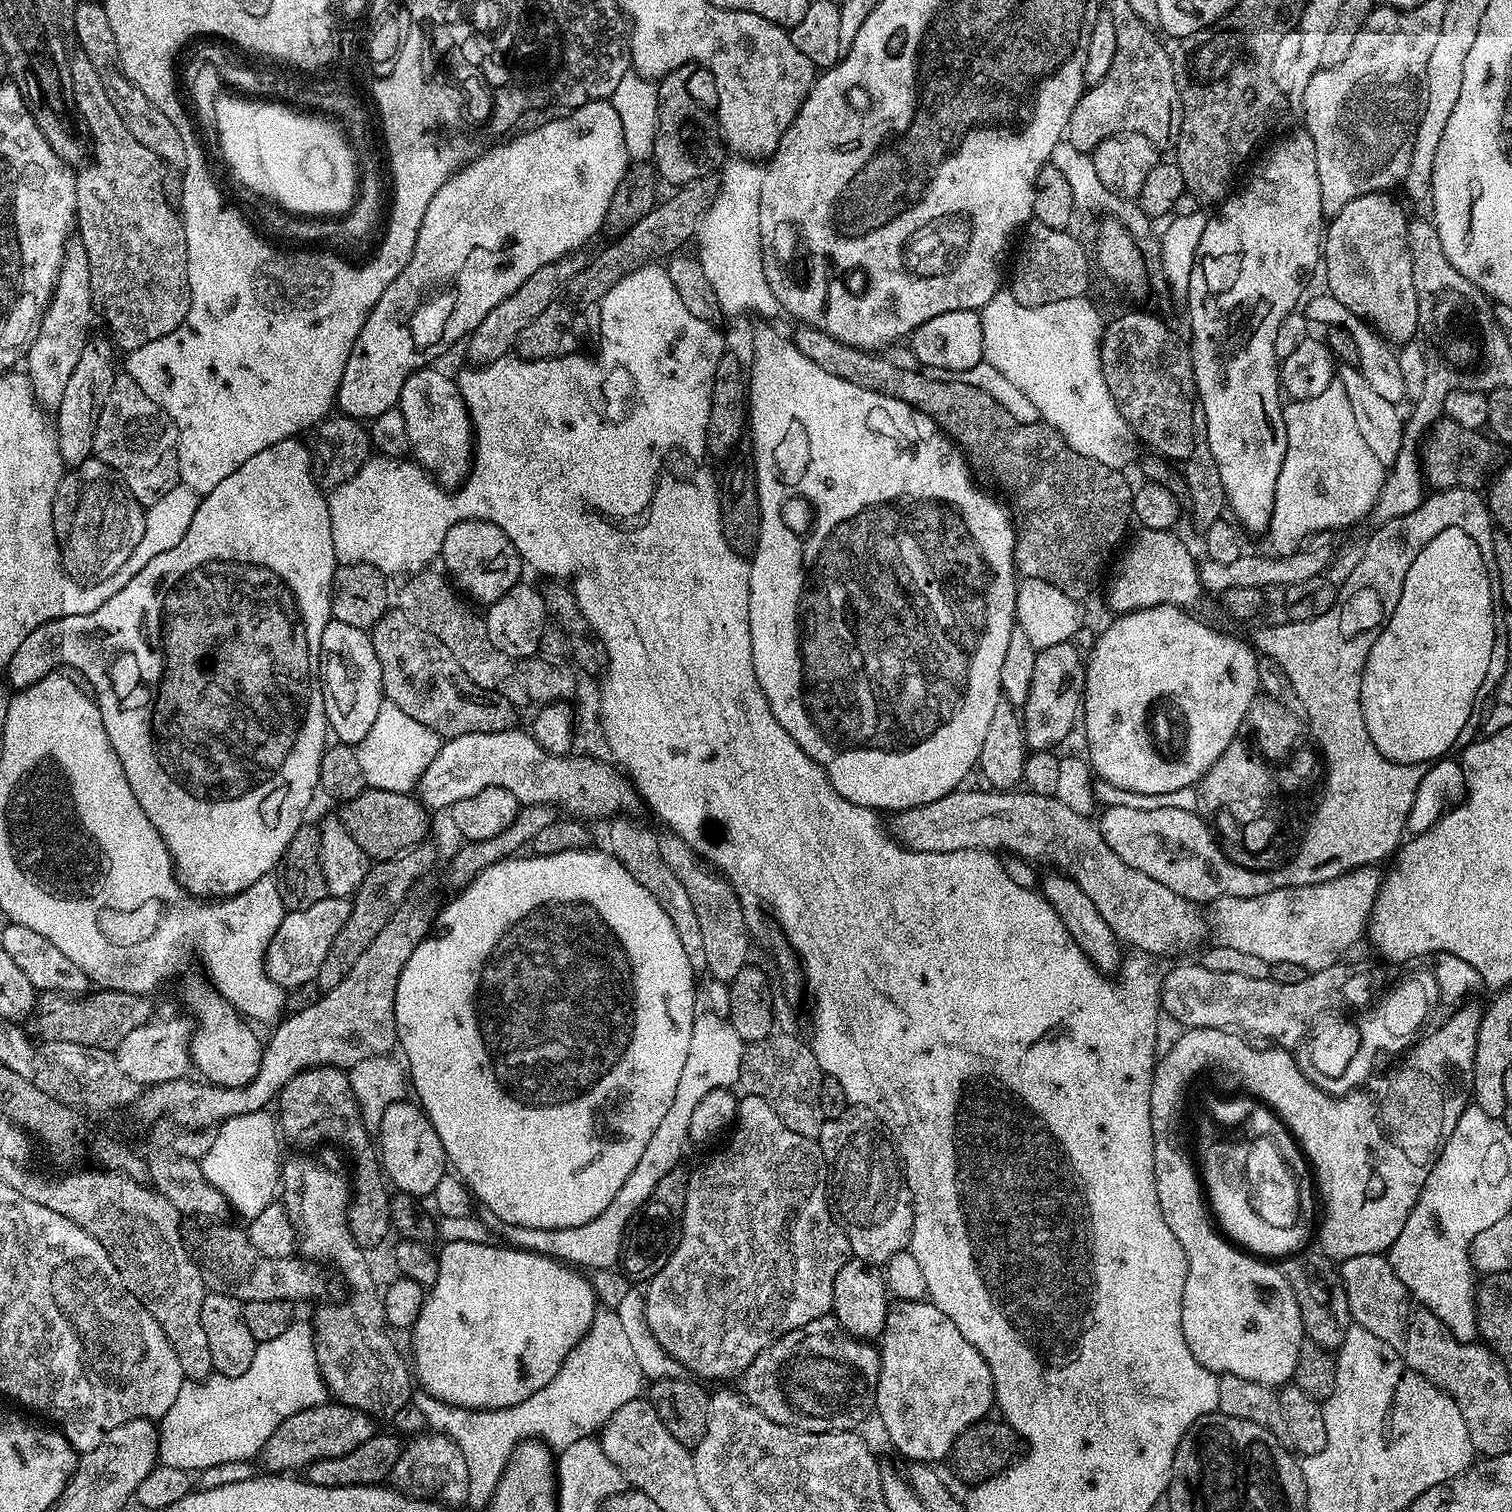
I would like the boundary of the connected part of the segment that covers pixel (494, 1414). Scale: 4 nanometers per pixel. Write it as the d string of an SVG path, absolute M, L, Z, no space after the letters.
M615 1310L597 1311L594 1322L590 1326L590 1330L578 1341L574 1346L574 1350L570 1350L568 1357L562 1362L562 1366L558 1370L558 1374L554 1374L554 1378L550 1378L550 1382L546 1382L546 1386L542 1390L538 1390L530 1398L526 1398L522 1402L518 1402L514 1406L506 1406L505 1408L485 1408L477 1411L476 1416L472 1420L472 1424L477 1428L476 1437L472 1440L472 1452L470 1448L470 1458L466 1462L466 1474L470 1474L470 1490L468 1491L468 1499L466 1501L467 1507L484 1508L487 1509L492 1502L492 1495L498 1486L498 1482L502 1478L502 1474L506 1470L506 1466L510 1462L513 1450L516 1449L517 1444L523 1444L524 1441L534 1439L539 1440L548 1445L553 1450L559 1450L570 1446L573 1442L578 1442L587 1436L595 1437L597 1433L603 1429L604 1424L614 1414L614 1410L618 1410L618 1406L626 1406L626 1402L637 1399L641 1395L640 1382L642 1383L642 1375L639 1370L638 1361L634 1358L633 1347L629 1345L629 1339L626 1338L625 1330L623 1329L618 1314Z

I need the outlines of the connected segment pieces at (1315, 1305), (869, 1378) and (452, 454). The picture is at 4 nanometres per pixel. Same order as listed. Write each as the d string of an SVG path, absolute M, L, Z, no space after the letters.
M1303 1250L1295 1255L1287 1257L1283 1261L1282 1271L1286 1282L1290 1286L1290 1290L1294 1294L1294 1298L1298 1302L1298 1310L1302 1318L1302 1326L1304 1327L1305 1337L1311 1343L1316 1344L1319 1348L1327 1348L1329 1350L1339 1350L1342 1342L1346 1338L1349 1328L1353 1327L1354 1321L1350 1314L1350 1306L1346 1298L1346 1290L1344 1283L1340 1281L1340 1273L1337 1265L1323 1251L1310 1252L1311 1250Z
M829 1314L790 1334L782 1334L766 1350L762 1350L738 1377L738 1391L749 1404L766 1414L770 1422L799 1432L851 1432L873 1415L876 1406L876 1387L880 1377L879 1351L867 1340L857 1340Z
M429 366L412 372L404 382L398 407L402 418L406 418L411 459L425 472L434 474L440 487L455 490L463 484L472 466L472 420L468 417L464 399L457 391L457 381L438 369Z

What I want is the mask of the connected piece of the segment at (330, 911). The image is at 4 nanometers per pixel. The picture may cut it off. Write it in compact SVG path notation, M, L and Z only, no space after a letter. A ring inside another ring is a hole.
M327 896L322 902L314 902L314 906L306 906L306 910L285 914L264 955L264 968L269 978L285 990L311 985L322 966L322 958L326 958L326 950L330 950L338 930L346 926L351 910L351 899Z

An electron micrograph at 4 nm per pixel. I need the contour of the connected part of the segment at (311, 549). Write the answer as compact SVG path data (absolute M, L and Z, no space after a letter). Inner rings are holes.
M291 438L267 446L266 450L261 450L254 457L242 462L238 466L238 470L234 470L234 474L222 478L222 482L218 482L218 486L214 486L214 490L203 493L198 510L194 514L182 542L178 542L178 546L166 550L166 554L158 554L154 558L150 558L150 562L146 562L146 566L142 566L142 570L138 570L138 574L134 574L134 578L130 578L130 582L126 582L126 586L122 586L122 590L118 590L118 594L114 594L114 598L106 598L106 602L102 602L102 606L98 606L98 610L94 610L90 614L74 614L66 618L50 620L50 634L44 636L44 642L52 642L53 661L60 666L74 666L76 670L81 672L83 679L89 680L93 684L94 699L100 705L106 738L110 738L110 746L114 746L114 754L118 754L118 762L122 762L122 770L126 770L126 782L130 782L130 790L134 790L134 798L138 798L138 806L142 806L142 810L146 810L146 818L150 818L150 822L154 822L154 830L158 830L166 850L172 855L176 878L191 896L197 898L236 896L242 890L246 890L246 886L254 886L254 882L258 882L258 878L275 873L286 846L290 846L290 838L294 838L294 834L300 829L301 824L305 823L304 811L311 806L312 795L320 788L320 763L324 749L330 740L330 729L324 709L324 686L320 683L320 647L322 646L322 630L326 630L332 614L332 575L336 573L337 567L338 561L334 554L334 534L330 522L330 510L325 493L317 484L316 477L312 475L312 454L303 439Z

